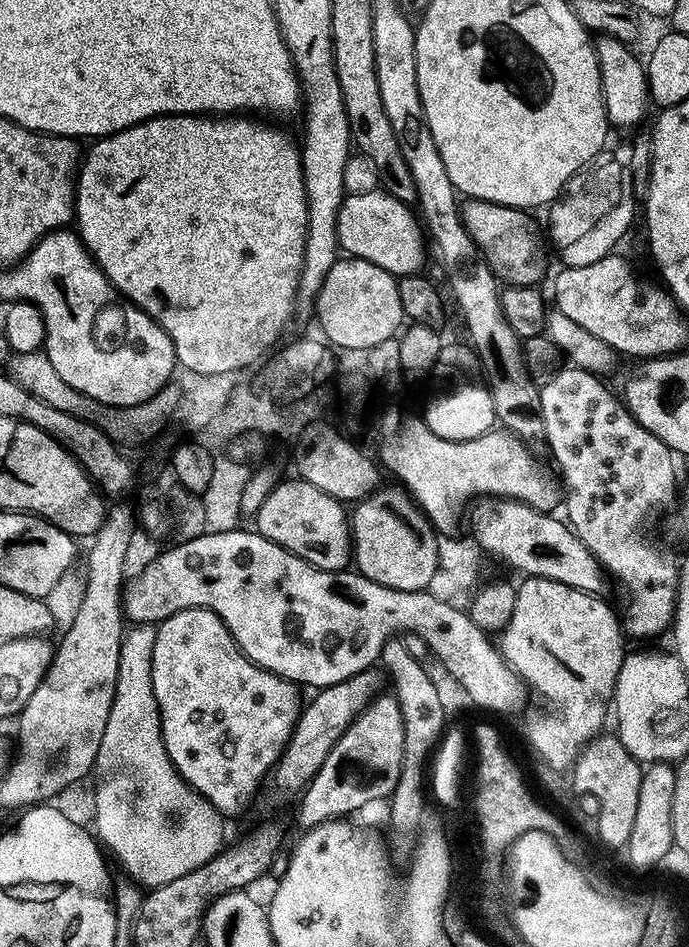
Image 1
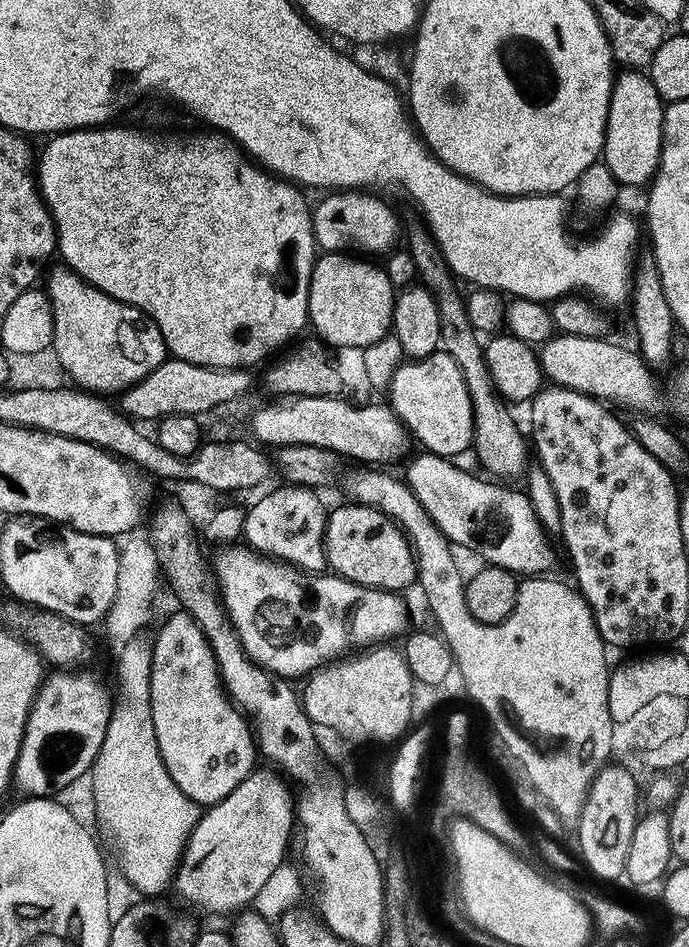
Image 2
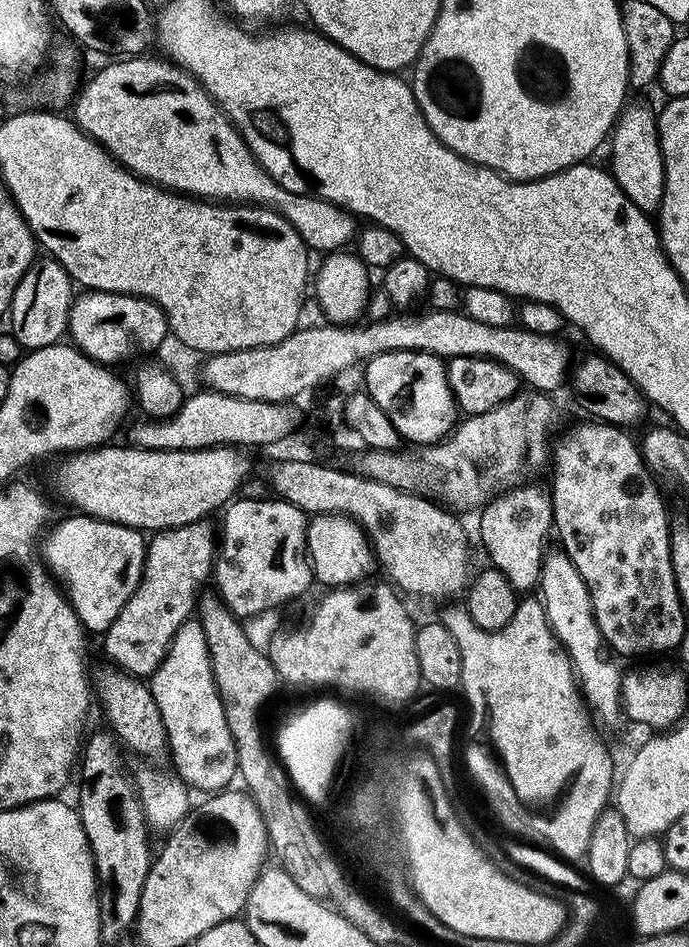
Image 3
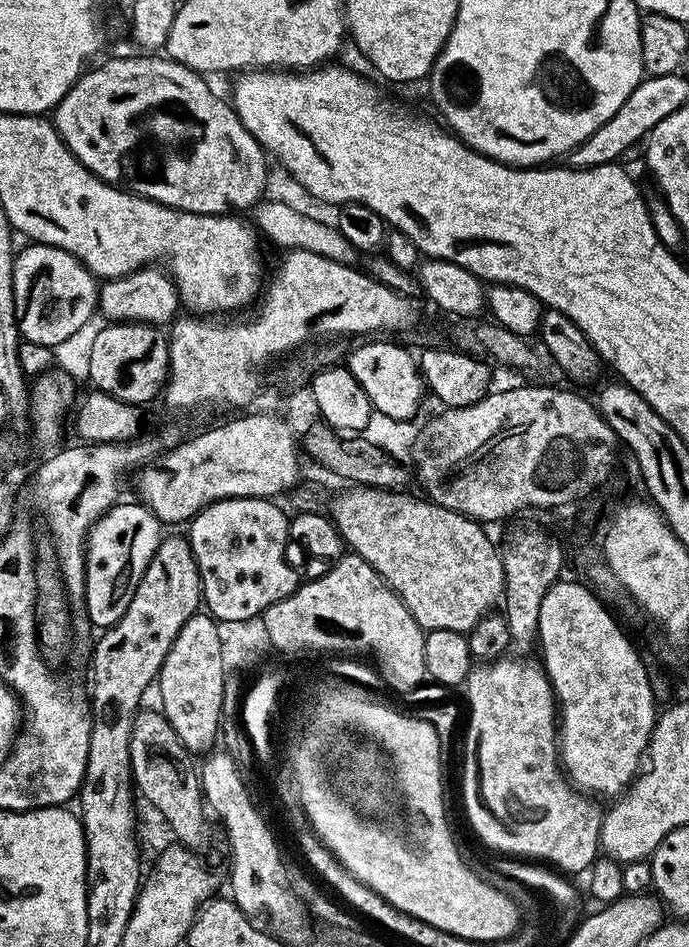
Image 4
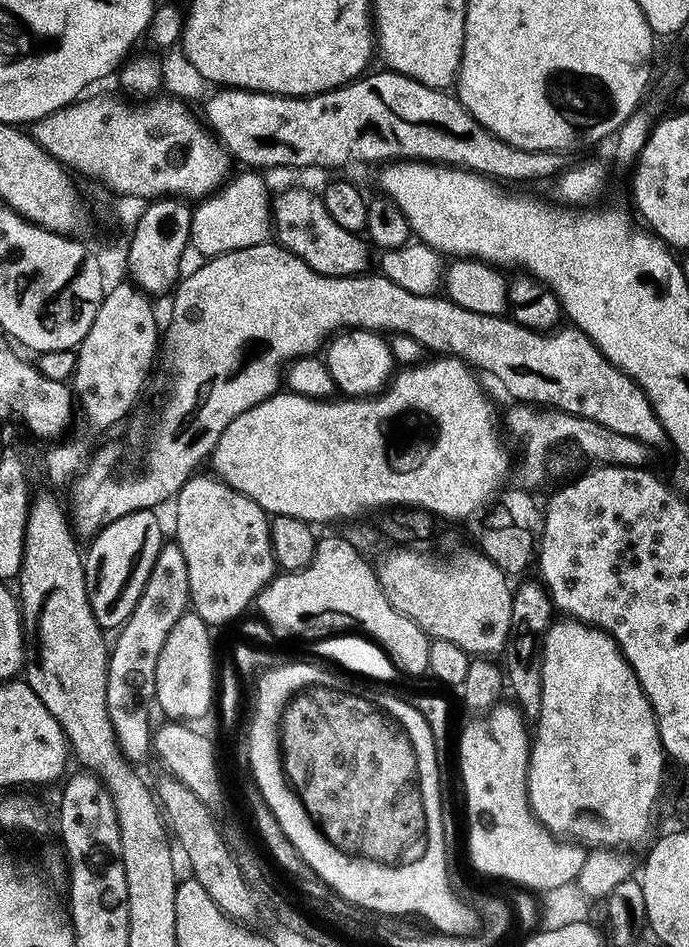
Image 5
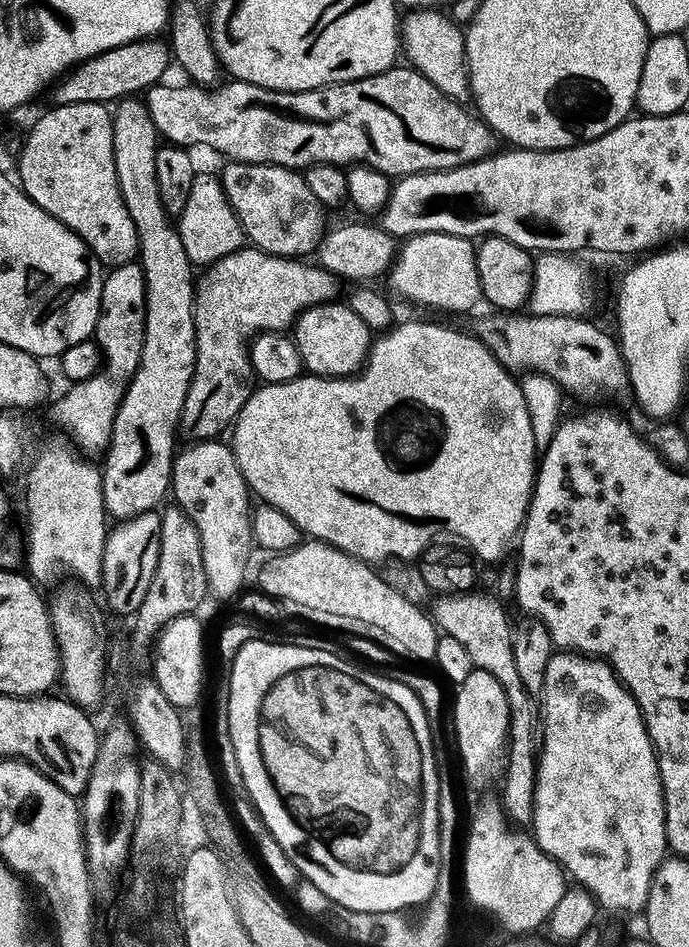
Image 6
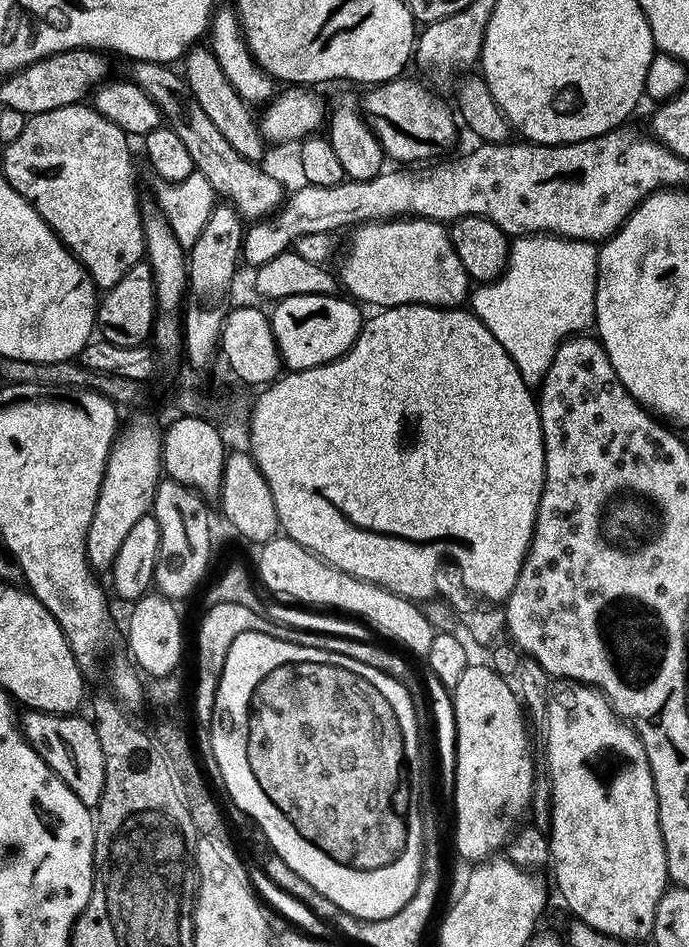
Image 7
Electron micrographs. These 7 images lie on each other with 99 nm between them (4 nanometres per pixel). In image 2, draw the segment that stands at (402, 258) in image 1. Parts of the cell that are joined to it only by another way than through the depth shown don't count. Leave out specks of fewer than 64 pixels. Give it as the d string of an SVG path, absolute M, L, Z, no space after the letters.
M336 190L321 196L324 197L311 209L316 247L321 253L374 256L376 252L387 253L394 246L392 244L398 234L398 218L382 199L376 197L379 195L364 190Z

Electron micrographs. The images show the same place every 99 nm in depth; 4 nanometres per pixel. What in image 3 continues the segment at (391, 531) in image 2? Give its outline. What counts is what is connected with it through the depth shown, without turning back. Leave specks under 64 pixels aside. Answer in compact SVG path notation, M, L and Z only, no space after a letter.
M322 512L313 515L308 522L308 543L306 555L312 566L315 583L328 584L329 589L343 588L350 584L367 581L372 567L377 567L378 561L373 553L368 535L360 529L360 525L348 516L340 516L337 512Z

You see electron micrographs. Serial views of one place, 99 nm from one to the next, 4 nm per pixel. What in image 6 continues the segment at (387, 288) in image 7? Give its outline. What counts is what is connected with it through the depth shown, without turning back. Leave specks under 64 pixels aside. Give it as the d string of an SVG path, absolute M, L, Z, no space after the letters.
M418 232L399 245L396 259L386 273L386 281L392 287L393 297L401 296L412 304L425 304L428 308L441 308L444 312L468 312L481 299L476 265L476 244L467 236L442 234L441 232Z

